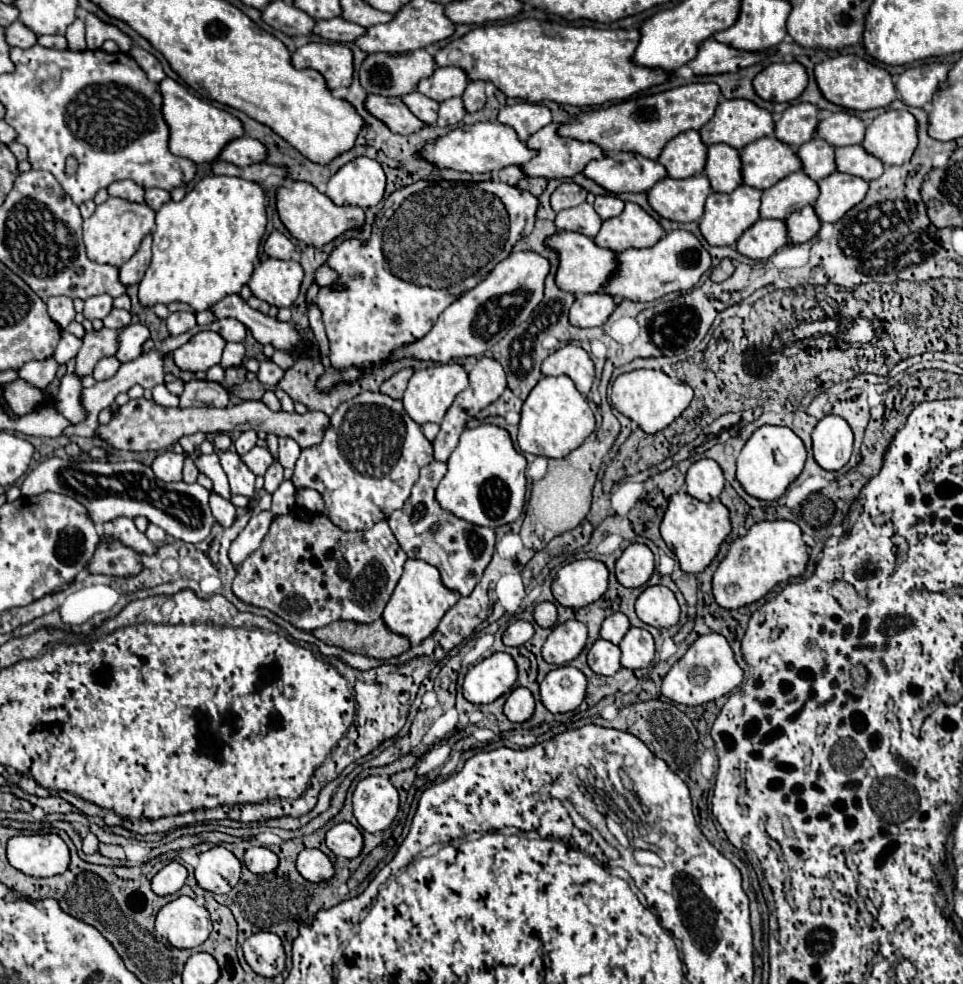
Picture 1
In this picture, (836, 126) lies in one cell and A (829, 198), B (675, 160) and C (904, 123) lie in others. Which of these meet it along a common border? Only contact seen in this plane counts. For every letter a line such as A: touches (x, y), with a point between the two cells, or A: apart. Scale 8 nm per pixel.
A: apart
B: apart
C: touches (864, 135)

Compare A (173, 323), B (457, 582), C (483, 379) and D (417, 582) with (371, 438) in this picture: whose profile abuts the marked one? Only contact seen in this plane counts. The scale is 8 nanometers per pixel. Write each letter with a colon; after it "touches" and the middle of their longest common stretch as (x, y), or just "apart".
A: apart
B: touches (410, 491)
C: touches (432, 451)
D: apart

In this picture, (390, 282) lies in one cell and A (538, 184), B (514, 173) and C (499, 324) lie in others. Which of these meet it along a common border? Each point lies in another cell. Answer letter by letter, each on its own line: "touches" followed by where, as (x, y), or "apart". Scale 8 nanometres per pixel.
A: touches (532, 193)
B: touches (504, 182)
C: touches (449, 305)

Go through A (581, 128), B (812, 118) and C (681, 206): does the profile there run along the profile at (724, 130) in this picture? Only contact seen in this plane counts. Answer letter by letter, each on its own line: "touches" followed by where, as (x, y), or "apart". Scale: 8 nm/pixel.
A: touches (711, 116)
B: touches (774, 126)
C: apart

